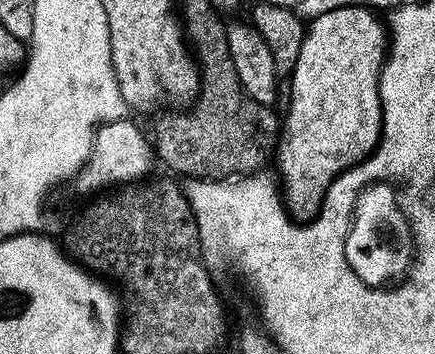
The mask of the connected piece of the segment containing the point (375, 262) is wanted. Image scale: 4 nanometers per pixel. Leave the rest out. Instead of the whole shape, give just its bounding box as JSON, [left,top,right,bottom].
[348,183,413,287]

